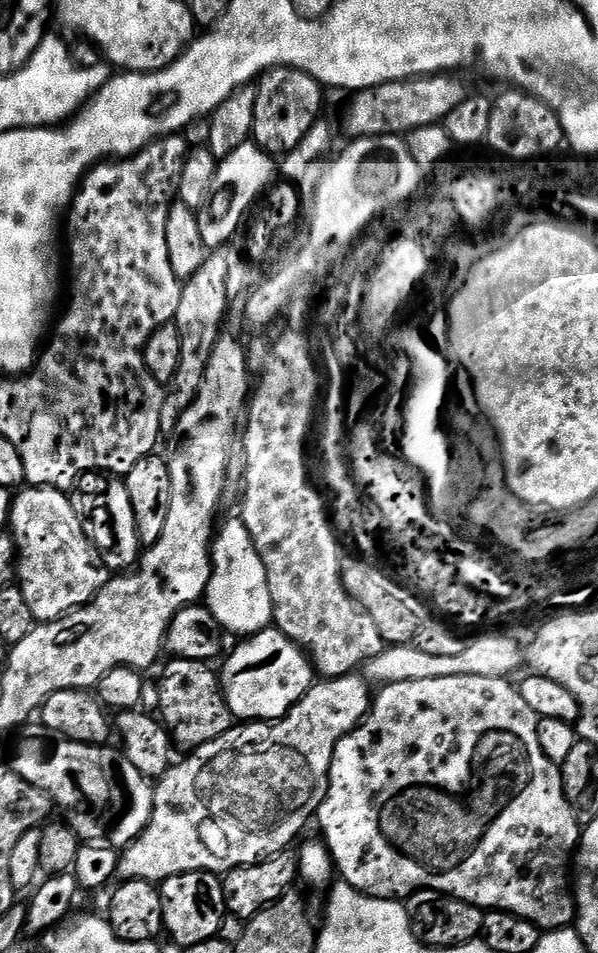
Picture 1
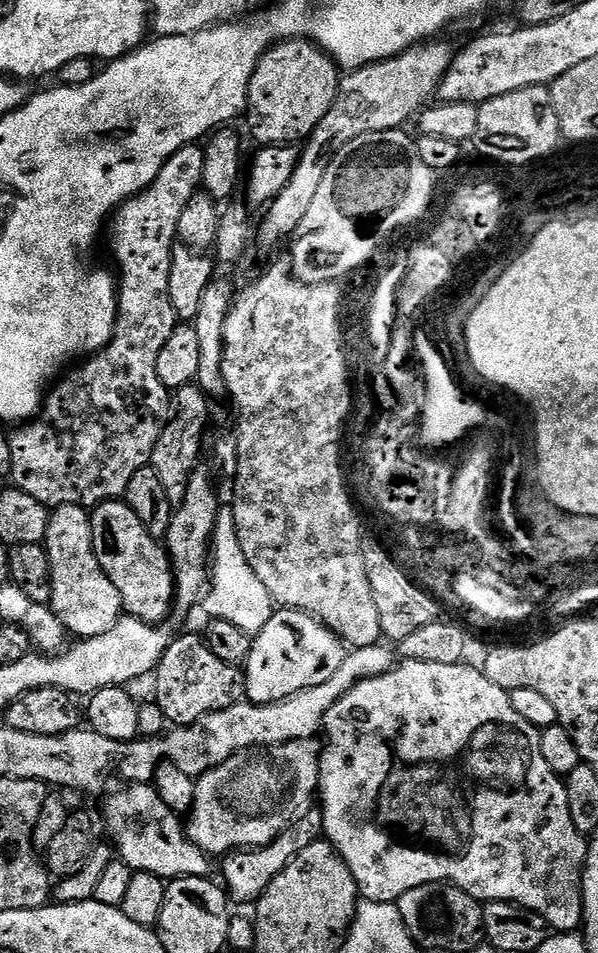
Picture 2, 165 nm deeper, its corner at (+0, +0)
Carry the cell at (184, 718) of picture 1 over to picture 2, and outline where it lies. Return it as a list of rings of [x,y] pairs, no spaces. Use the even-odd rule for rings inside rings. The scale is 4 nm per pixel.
[[[203,635],[180,636],[171,641],[156,667],[157,694],[154,699],[161,708],[167,723],[183,726],[198,722],[211,712],[226,710],[235,704],[245,703],[244,673],[240,668],[222,662],[205,642]]]

